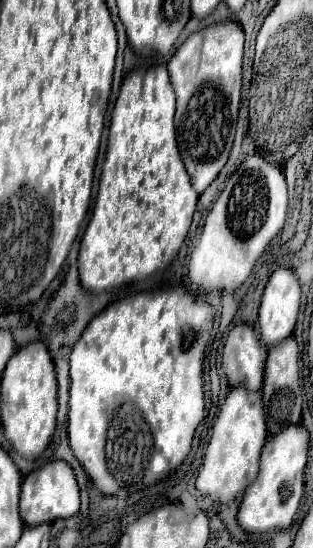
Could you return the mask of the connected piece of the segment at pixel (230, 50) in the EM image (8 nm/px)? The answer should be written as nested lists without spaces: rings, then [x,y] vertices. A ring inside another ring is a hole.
[[[237,22],[211,24],[191,34],[167,64],[177,94],[177,146],[191,176],[191,184],[199,194],[217,178],[233,146],[241,98],[243,42],[245,36]]]

